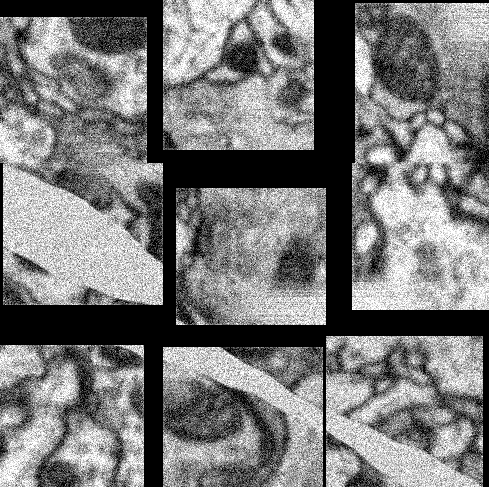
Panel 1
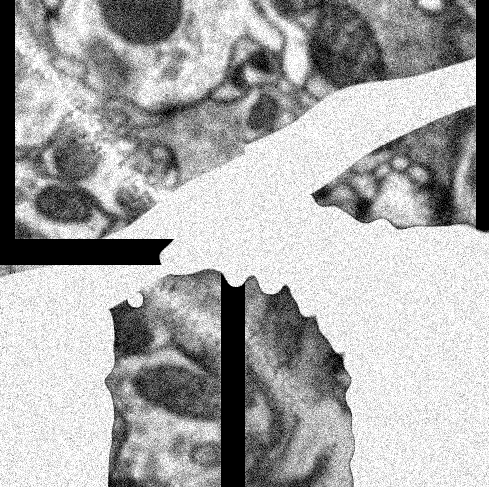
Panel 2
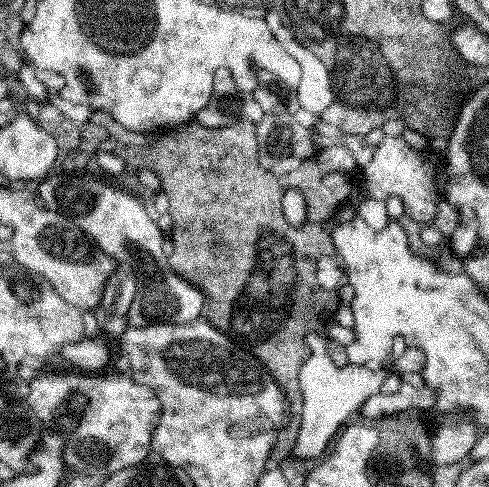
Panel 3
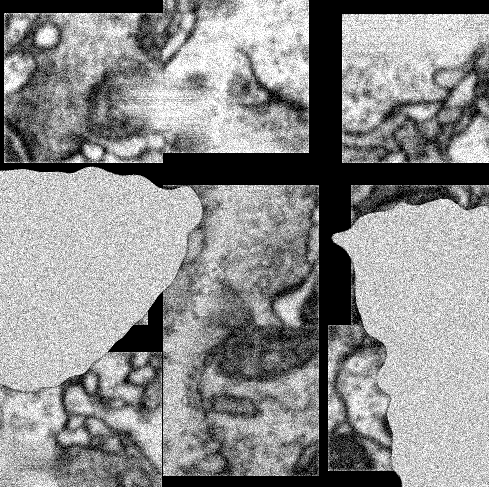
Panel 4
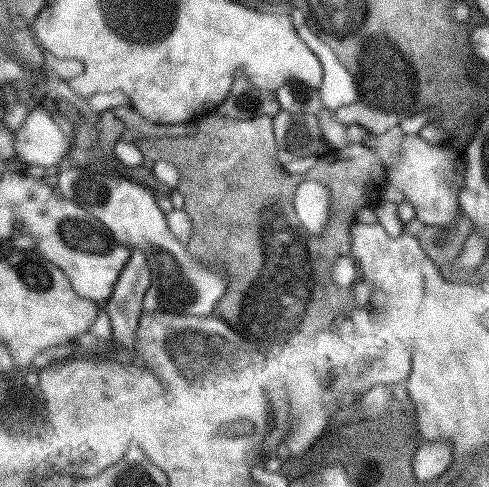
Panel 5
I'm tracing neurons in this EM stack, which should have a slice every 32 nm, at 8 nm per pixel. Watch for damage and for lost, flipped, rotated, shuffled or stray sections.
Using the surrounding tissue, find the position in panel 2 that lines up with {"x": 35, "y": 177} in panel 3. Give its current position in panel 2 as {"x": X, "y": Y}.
{"x": 39, "y": 143}

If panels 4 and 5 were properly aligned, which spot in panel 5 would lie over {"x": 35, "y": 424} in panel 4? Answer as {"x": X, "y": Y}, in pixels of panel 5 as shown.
{"x": 437, "y": 392}

